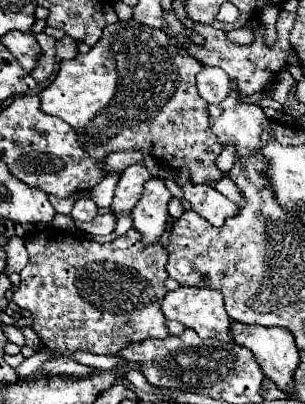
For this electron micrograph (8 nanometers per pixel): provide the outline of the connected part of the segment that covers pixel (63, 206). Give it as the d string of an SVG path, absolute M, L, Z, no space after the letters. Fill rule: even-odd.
M49 197L49 201L51 201L51 205L55 207L55 211L57 213L63 213L63 215L69 215L69 211L71 211L71 207L73 207L73 203L75 203L75 199L57 199L57 197Z

